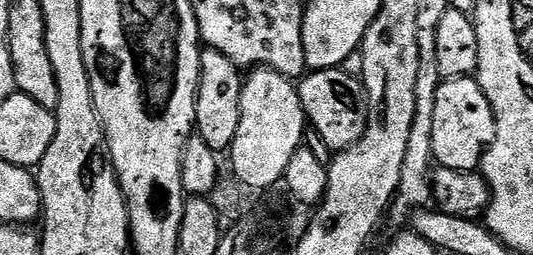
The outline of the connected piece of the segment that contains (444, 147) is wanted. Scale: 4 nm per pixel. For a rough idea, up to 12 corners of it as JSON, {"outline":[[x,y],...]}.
{"outline":[[477,78],[439,82],[435,160],[477,172],[496,121]]}

